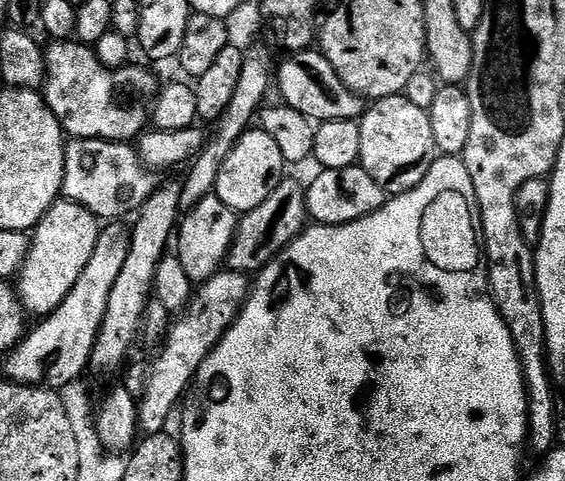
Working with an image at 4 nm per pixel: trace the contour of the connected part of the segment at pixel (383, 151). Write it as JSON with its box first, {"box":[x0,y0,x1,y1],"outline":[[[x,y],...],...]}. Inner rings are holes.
{"box":[358,92,437,186],"outline":[[[402,92],[381,95],[379,97],[381,99],[358,120],[360,128],[358,164],[381,186],[386,186],[386,183],[392,181],[400,172],[420,163],[437,147],[429,111],[404,95]]]}

